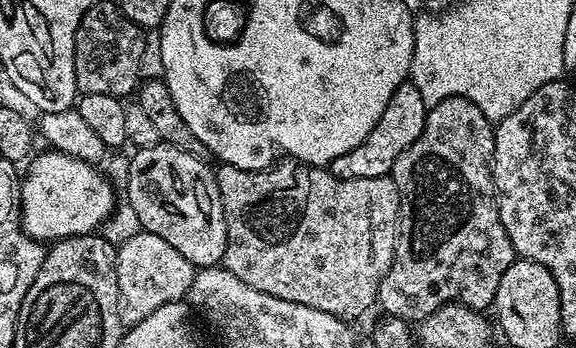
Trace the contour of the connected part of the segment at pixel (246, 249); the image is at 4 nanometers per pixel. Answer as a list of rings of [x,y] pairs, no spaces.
[[[284,160],[267,170],[243,170],[223,164],[215,167],[216,183],[224,205],[226,220],[226,252],[223,267],[234,272],[242,284],[250,284],[250,288],[258,288],[258,292],[266,292],[270,296],[278,296],[278,300],[290,300],[294,304],[306,304],[306,308],[314,308],[318,312],[326,312],[335,318],[353,320],[359,314],[367,312],[371,306],[377,305],[380,297],[380,285],[386,272],[392,267],[392,257],[396,251],[396,236],[400,224],[400,193],[392,177],[371,178],[370,180],[342,180],[332,175],[331,169],[313,168],[295,160]]]

